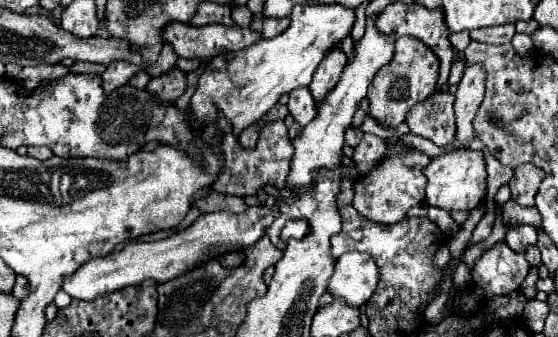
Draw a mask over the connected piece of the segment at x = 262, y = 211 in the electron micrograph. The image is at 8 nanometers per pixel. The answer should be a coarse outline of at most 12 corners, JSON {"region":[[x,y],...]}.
{"region":[[279,202],[201,214],[155,242],[85,262],[63,290],[95,300],[147,278],[167,282],[211,250],[255,244]]}

